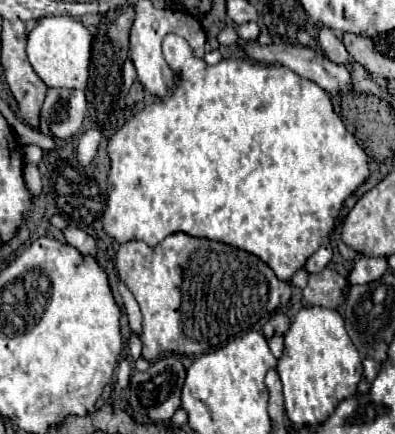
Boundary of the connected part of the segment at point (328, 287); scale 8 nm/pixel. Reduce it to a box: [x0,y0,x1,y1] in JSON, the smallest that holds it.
[303,269,349,309]

